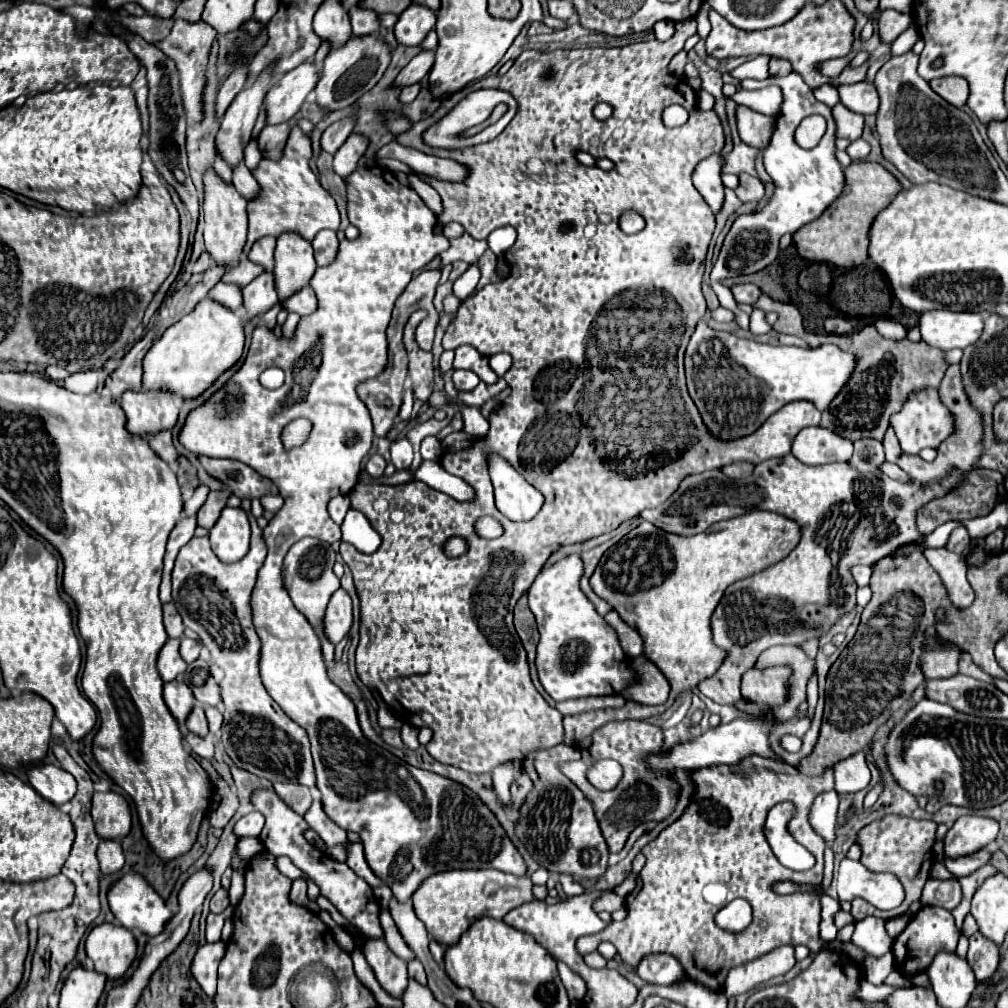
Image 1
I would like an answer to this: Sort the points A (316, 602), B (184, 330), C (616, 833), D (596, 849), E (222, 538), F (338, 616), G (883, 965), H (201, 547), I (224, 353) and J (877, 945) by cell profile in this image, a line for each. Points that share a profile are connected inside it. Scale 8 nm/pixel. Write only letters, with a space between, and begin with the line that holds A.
A
B I
C
D
E
F
G
H
J

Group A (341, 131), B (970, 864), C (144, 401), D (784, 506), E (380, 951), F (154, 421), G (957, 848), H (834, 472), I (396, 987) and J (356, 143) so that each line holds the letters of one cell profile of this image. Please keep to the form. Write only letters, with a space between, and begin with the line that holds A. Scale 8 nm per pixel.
A
B
C F
D H
E I
G
J

